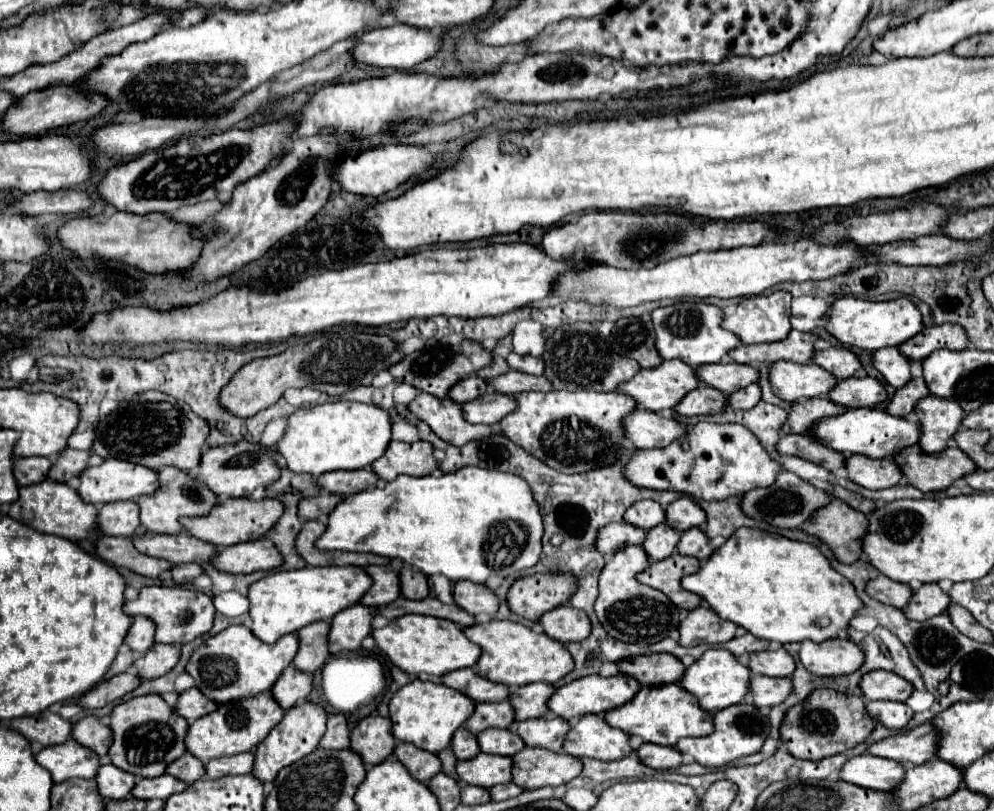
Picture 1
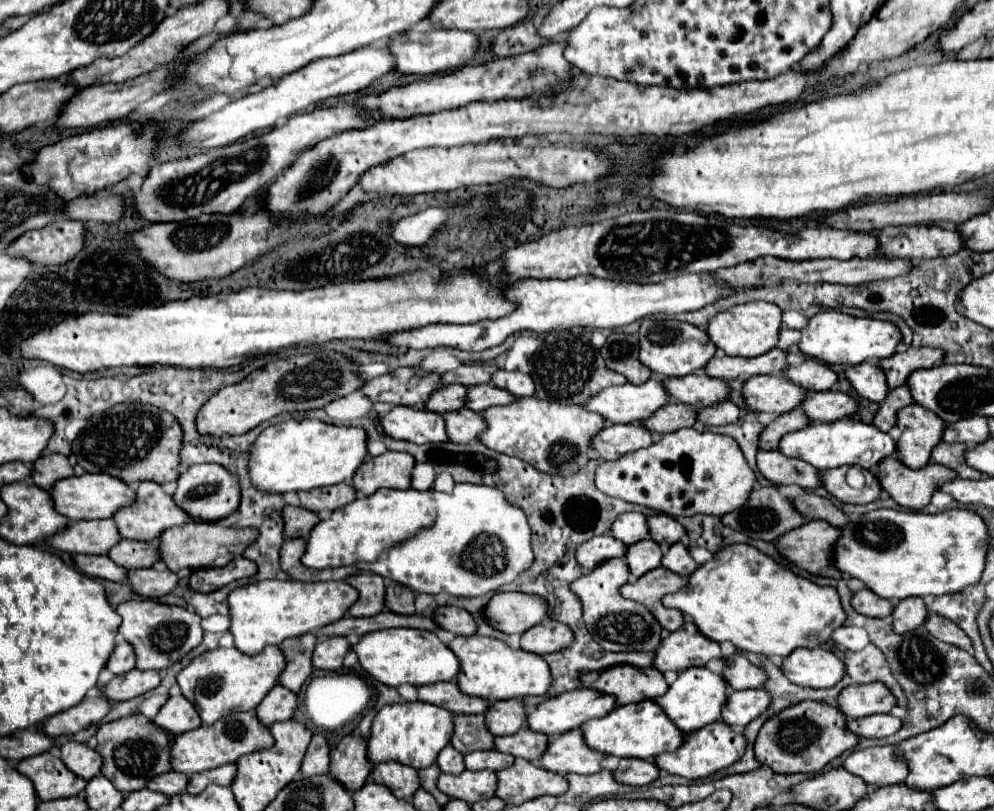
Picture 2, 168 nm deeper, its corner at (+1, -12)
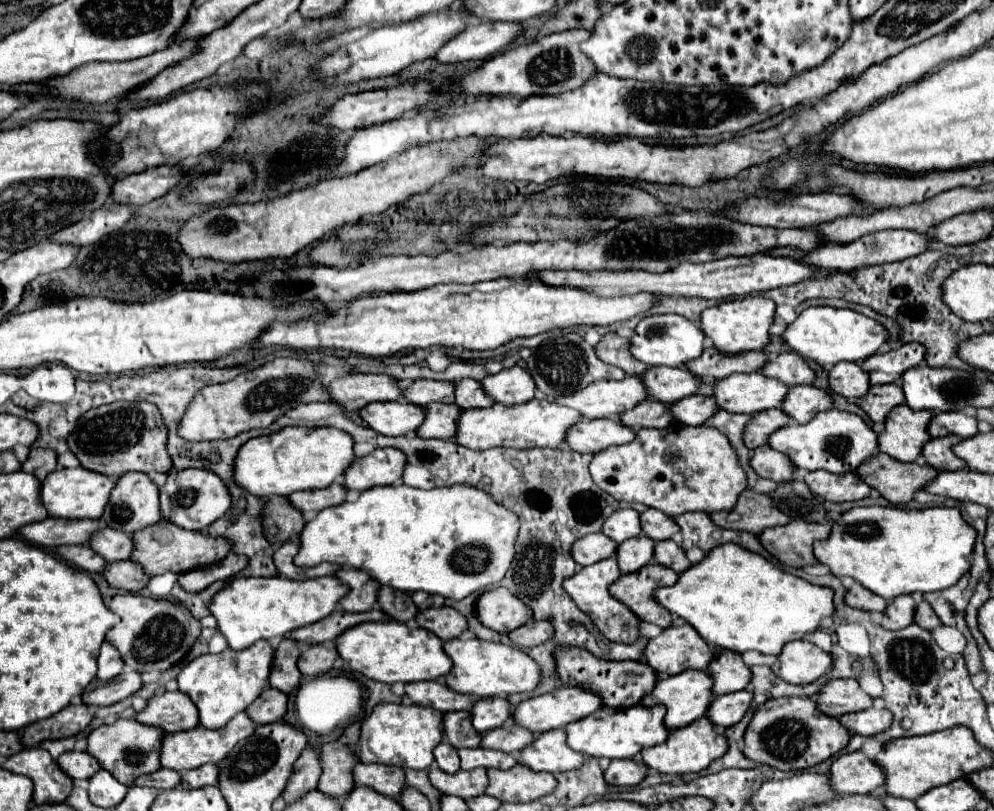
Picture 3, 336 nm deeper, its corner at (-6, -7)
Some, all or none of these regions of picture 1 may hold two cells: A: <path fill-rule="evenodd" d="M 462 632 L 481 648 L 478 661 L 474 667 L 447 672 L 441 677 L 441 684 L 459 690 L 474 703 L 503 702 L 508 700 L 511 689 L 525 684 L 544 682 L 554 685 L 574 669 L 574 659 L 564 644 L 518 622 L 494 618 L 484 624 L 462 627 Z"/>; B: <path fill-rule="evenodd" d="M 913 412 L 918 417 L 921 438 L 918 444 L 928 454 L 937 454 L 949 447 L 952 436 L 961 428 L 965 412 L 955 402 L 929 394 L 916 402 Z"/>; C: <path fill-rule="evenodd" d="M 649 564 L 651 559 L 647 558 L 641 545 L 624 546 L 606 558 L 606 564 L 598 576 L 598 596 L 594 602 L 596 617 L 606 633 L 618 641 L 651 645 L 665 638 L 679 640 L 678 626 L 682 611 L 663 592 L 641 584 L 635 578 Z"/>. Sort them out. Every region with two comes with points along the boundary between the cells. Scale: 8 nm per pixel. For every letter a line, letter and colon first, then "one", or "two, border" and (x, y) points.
A: two, border (473, 667), (483, 677), (504, 683), (510, 689)
B: one
C: one

